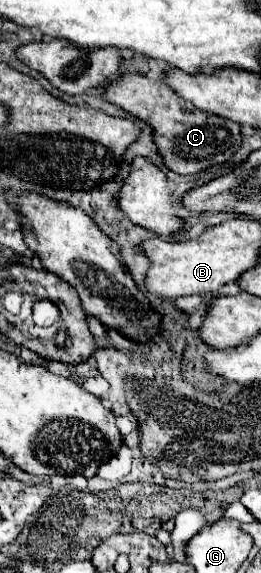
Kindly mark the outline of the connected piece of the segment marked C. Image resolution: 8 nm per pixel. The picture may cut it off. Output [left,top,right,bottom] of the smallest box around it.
[103,73,243,175]

